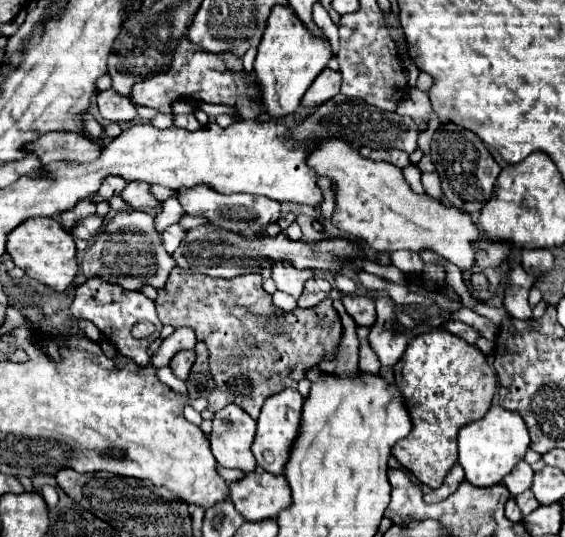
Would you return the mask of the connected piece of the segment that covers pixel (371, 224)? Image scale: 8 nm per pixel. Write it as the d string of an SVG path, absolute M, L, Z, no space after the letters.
M330 137L330 141L314 145L306 163L314 167L318 177L344 181L344 185L336 187L336 205L332 213L332 225L336 229L368 243L374 253L392 253L398 249L410 249L416 253L432 251L460 267L460 271L470 271L474 265L488 269L508 263L510 269L504 283L504 307L516 319L532 317L528 291L538 283L538 277L530 277L520 263L512 261L510 243L490 243L484 239L468 213L462 213L452 205L444 205L428 193L414 193L398 167L366 159L342 139Z

